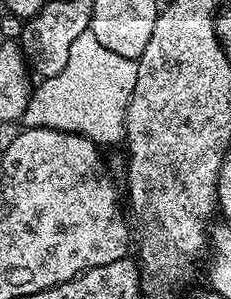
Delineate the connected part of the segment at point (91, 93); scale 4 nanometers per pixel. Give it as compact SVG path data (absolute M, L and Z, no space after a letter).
M88 29L73 41L69 61L61 73L43 79L32 90L22 122L28 127L44 127L83 135L96 145L117 143L127 134L127 110L137 85L137 62L101 45Z

